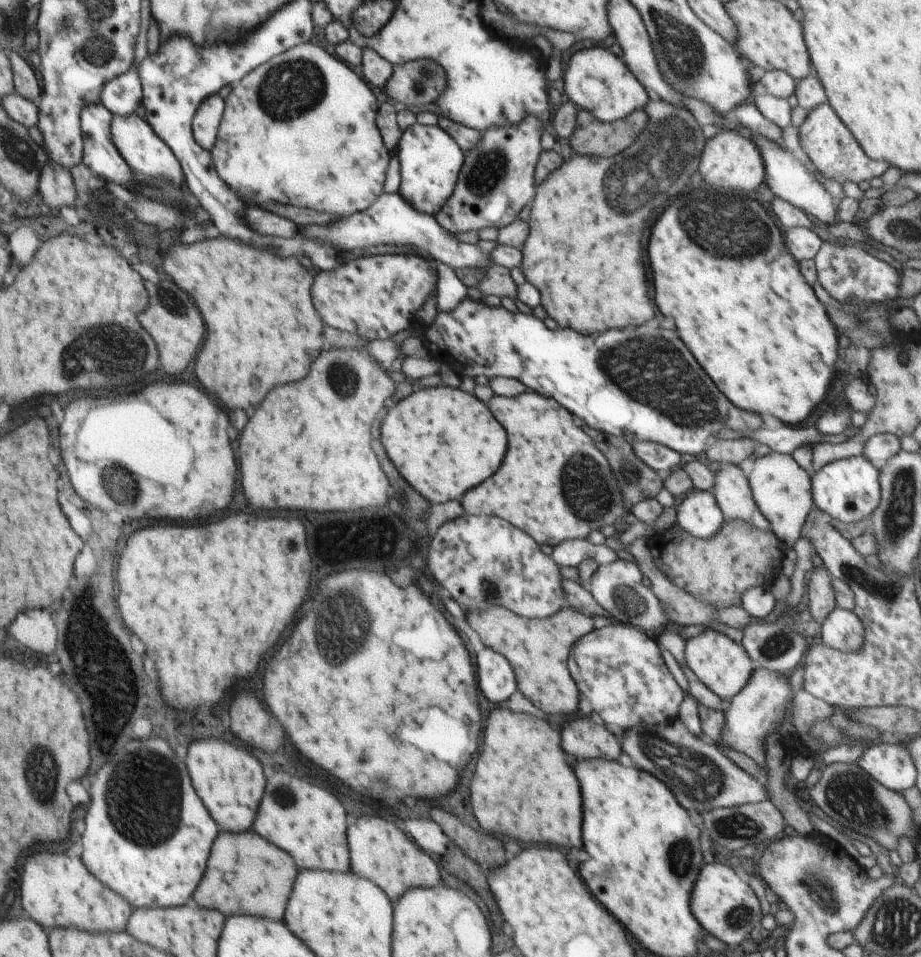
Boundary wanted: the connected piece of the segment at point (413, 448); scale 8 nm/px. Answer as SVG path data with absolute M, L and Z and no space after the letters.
M422 388L398 402L382 422L382 446L404 480L431 504L460 501L472 486L492 476L508 450L506 432L472 394L458 388Z

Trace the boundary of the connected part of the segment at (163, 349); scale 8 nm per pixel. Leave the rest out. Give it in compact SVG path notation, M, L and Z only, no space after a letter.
M170 280L162 282L147 282L148 296L151 296L151 303L148 304L148 312L144 312L144 328L156 336L156 344L160 344L160 364L162 368L176 376L186 370L194 354L198 352L202 338L204 338L204 322L200 318L200 312L188 292L178 288Z

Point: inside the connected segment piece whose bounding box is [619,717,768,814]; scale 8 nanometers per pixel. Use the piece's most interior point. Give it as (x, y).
(698, 773)

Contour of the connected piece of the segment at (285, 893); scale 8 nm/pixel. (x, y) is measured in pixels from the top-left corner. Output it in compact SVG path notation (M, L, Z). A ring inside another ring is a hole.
M222 832L212 844L210 858L200 884L193 892L192 903L206 910L218 910L224 916L252 912L254 916L268 916L280 920L284 916L284 908L294 888L294 880L298 876L296 863L292 856L264 840L256 832L230 834ZM220 844L220 846L218 846Z

